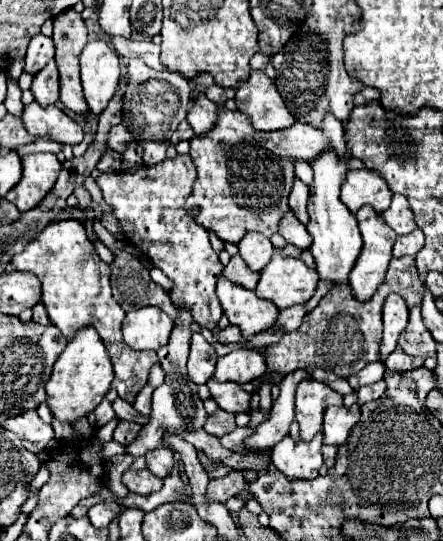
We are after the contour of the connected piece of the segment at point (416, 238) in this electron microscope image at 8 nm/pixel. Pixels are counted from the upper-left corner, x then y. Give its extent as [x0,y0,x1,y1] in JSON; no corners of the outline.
[392,228,424,258]

